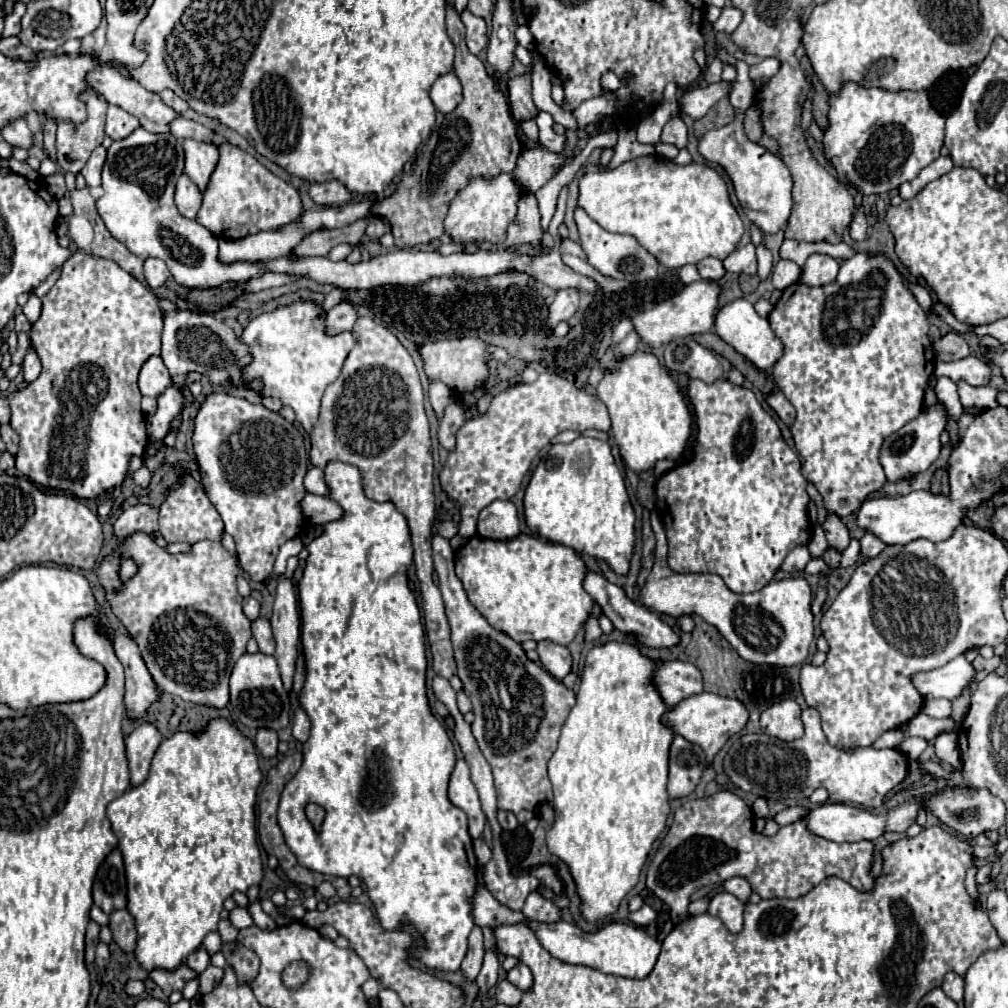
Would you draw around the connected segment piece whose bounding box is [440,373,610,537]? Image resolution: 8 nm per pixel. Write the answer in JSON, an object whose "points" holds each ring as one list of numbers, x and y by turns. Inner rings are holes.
{"points":[[542,373,530,385,516,383,512,387,508,387,506,391,492,397,492,403,486,413,478,413,476,417,466,419,464,425,456,433,454,451,448,453,448,459,440,471,442,491,450,499,460,503,458,535,462,535,462,537,476,535,478,513,496,499,512,499,518,493,520,483,522,483,524,475,528,473,530,463,538,455,538,451,542,447,546,447,552,441,552,437,556,437,558,433,566,431,566,429,572,429,578,433,582,433,586,429,610,431,610,417,608,417,606,405,596,395,588,393,586,389,578,389,576,385,572,385,570,381,566,381,564,377,554,375,554,373]]}

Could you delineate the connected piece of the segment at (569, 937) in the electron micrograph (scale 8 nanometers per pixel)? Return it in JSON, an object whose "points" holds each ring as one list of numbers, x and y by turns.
{"points":[[530,921,528,927,538,937,540,945,554,957,570,965,584,965,592,967,602,973,630,977,630,979,646,979,660,955,660,943,650,937,644,929,628,925,628,923,608,923,596,933,584,933,572,923,556,921,556,923,538,923]]}

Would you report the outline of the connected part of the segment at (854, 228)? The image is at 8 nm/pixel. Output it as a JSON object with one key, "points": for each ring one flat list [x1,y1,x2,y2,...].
{"points":[[862,209,856,213,854,221,850,223,850,237,854,241,864,241,864,237,866,237,866,219,864,219]]}

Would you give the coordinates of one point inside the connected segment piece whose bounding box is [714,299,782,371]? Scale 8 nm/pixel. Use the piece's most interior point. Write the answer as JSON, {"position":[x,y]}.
{"position":[737,323]}

